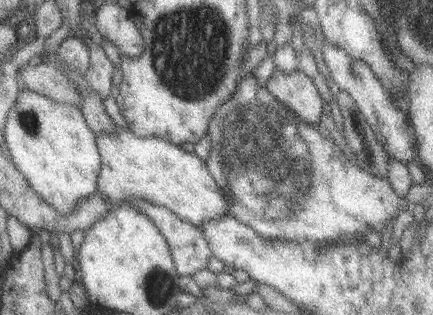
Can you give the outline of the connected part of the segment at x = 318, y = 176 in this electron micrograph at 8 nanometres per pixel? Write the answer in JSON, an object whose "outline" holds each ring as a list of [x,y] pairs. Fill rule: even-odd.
{"outline":[[[252,75],[242,78],[236,83],[236,89],[226,101],[222,102],[216,112],[208,122],[206,134],[210,136],[211,148],[208,154],[208,159],[205,159],[205,167],[213,183],[218,187],[218,191],[224,195],[228,206],[227,215],[233,217],[236,221],[242,222],[242,225],[247,225],[253,229],[260,237],[267,240],[286,240],[294,243],[312,242],[317,246],[332,245],[343,243],[347,241],[360,240],[366,231],[369,229],[378,231],[384,228],[384,223],[389,220],[392,221],[393,216],[400,211],[400,203],[402,198],[392,191],[390,184],[386,182],[385,178],[378,178],[371,174],[365,173],[359,169],[358,165],[353,164],[347,160],[340,148],[334,144],[332,139],[324,138],[314,125],[306,125],[292,113],[288,112],[284,106],[278,104],[272,96],[266,91],[264,87],[260,87]]]}

